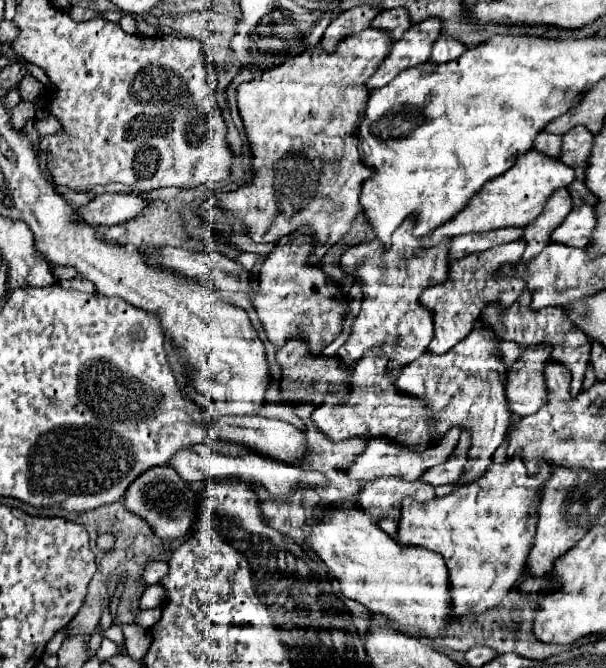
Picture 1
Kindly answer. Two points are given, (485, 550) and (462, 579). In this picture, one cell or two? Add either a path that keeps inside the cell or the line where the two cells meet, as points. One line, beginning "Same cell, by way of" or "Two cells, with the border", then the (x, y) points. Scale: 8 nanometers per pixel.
Same cell, by way of (473, 564)

